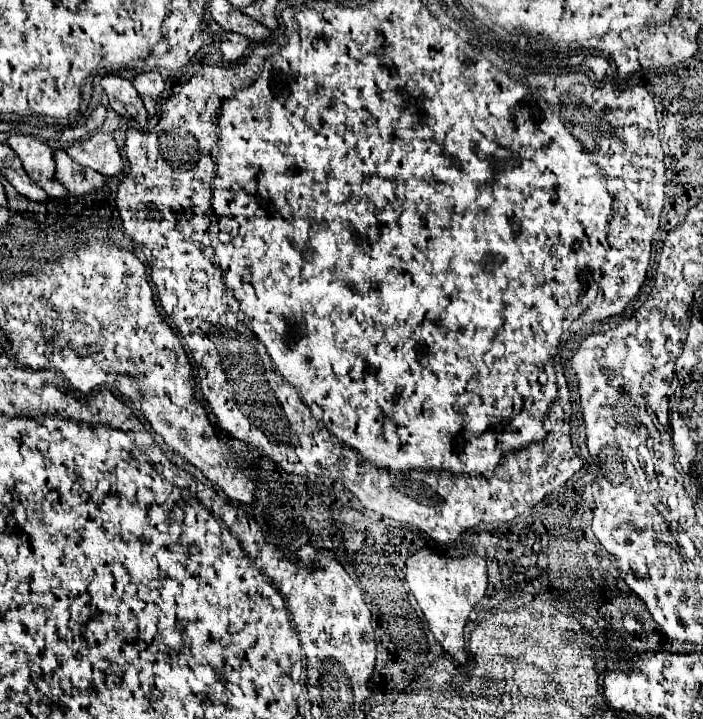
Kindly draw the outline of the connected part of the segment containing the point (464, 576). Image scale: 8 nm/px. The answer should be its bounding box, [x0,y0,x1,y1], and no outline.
[406,548,488,664]

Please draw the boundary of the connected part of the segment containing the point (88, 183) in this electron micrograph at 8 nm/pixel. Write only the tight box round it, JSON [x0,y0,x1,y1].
[54,150,106,196]

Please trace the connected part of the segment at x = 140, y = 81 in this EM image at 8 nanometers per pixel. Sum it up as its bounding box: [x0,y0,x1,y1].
[132,72,164,116]

